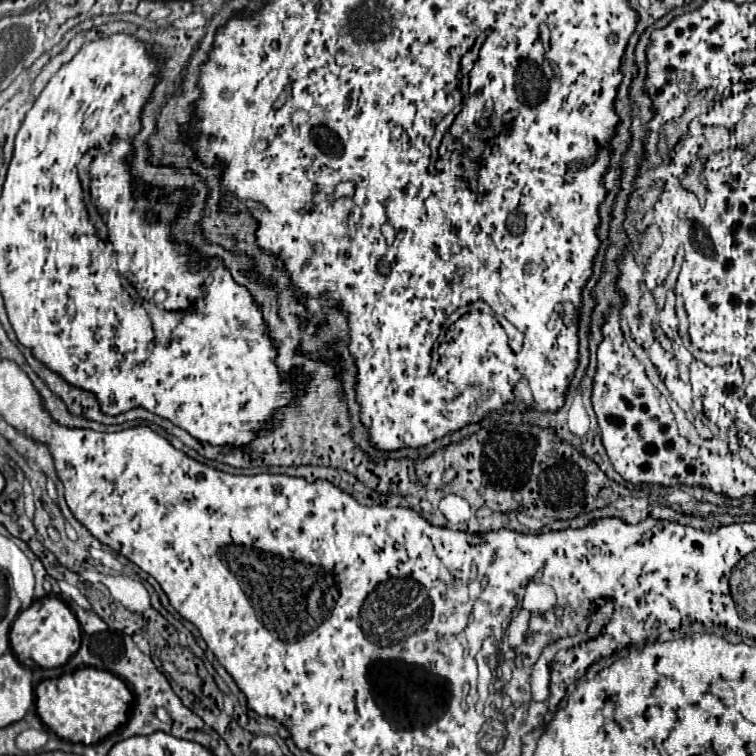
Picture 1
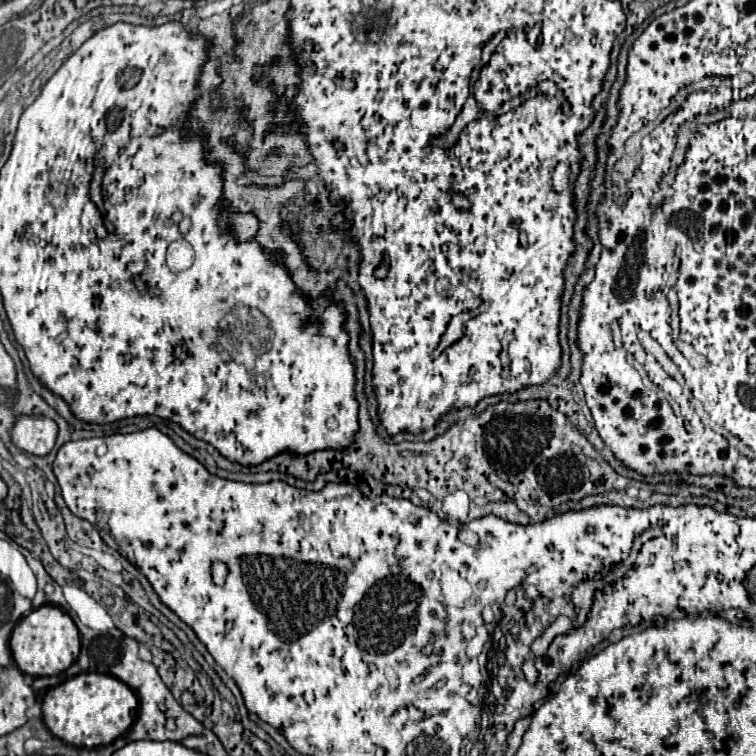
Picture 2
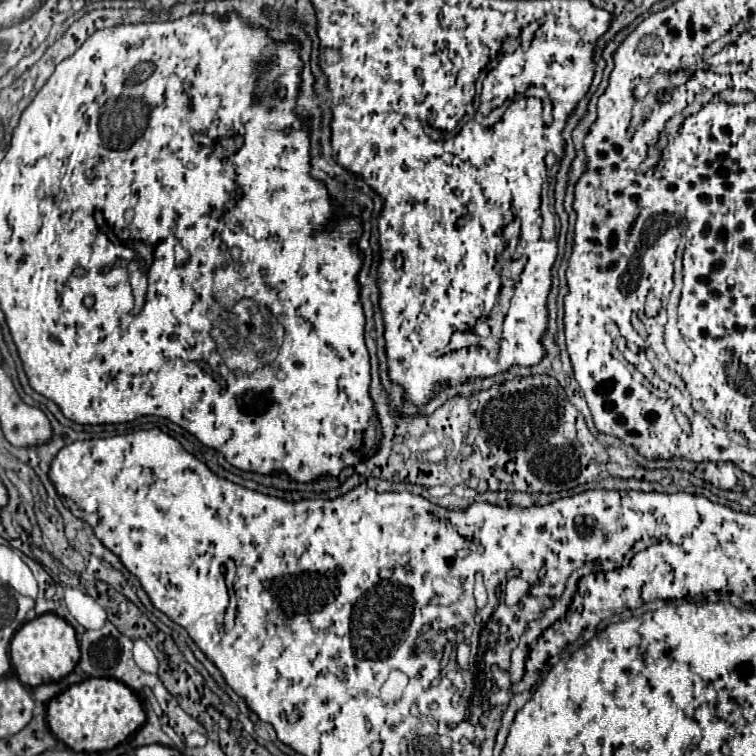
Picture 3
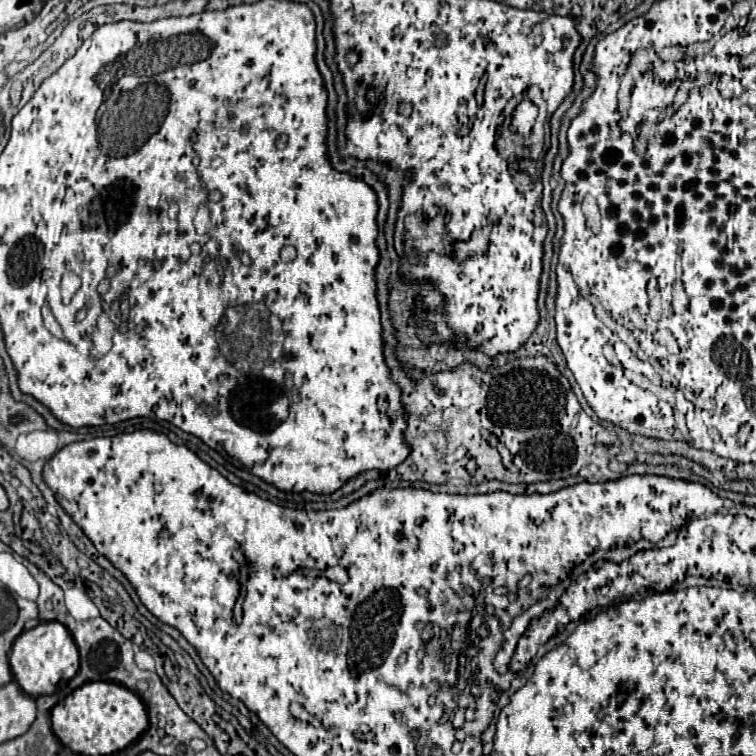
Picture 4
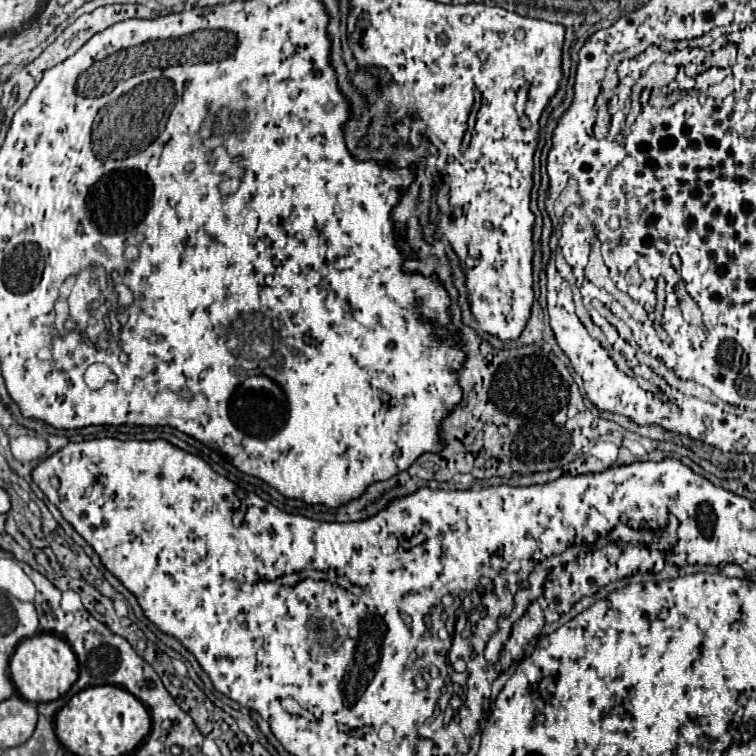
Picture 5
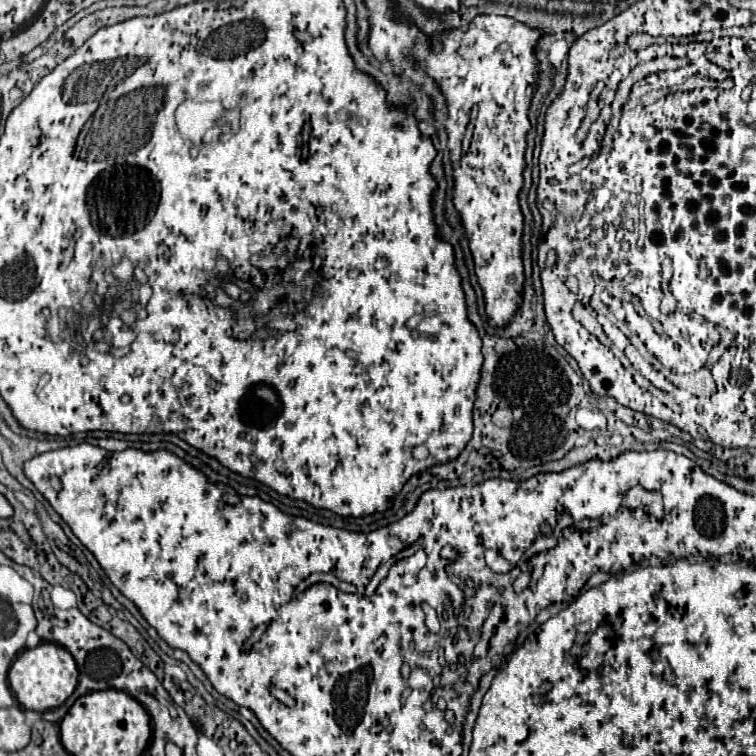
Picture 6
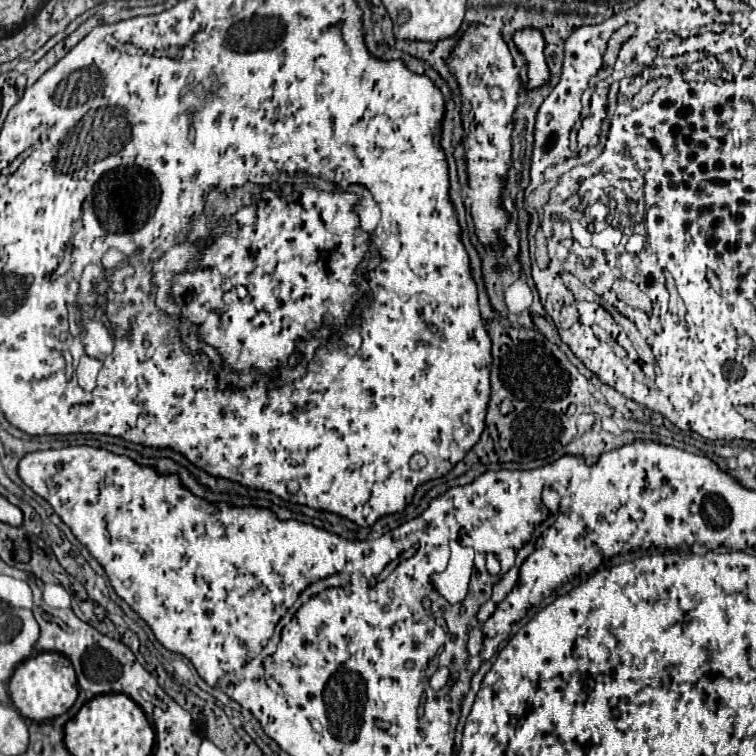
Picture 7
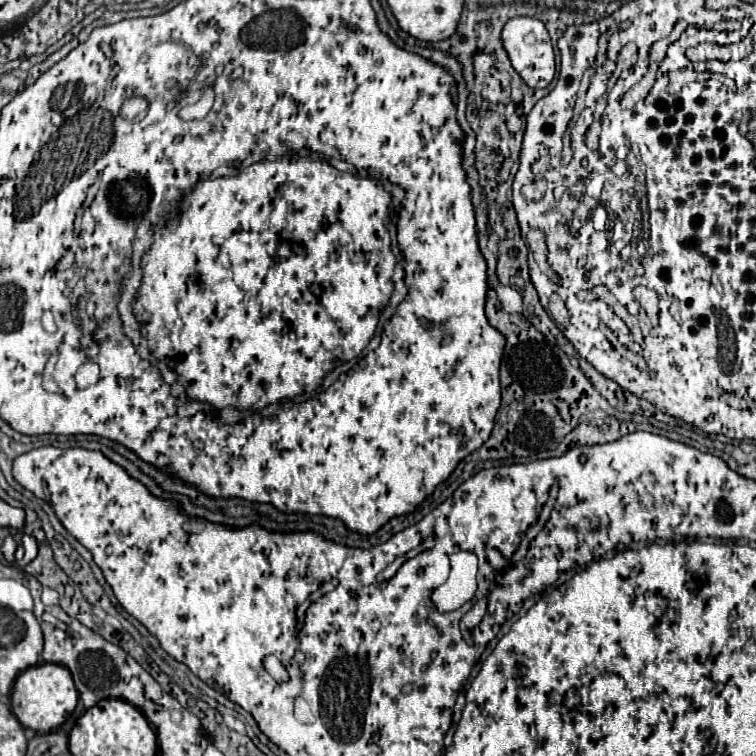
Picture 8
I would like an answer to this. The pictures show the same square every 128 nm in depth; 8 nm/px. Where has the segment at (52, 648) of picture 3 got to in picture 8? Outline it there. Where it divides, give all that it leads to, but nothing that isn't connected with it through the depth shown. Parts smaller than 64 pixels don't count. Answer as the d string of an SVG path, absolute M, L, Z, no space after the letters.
M50 662L32 666L20 672L10 694L12 712L16 714L16 718L22 722L22 726L32 728L38 734L58 730L60 724L70 716L70 710L76 708L76 702L78 702L78 692L74 688L70 670L66 666L50 664Z

